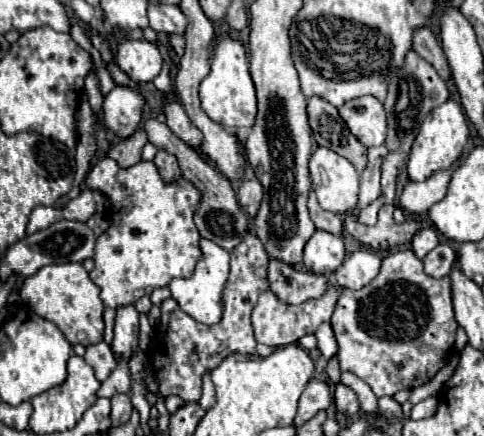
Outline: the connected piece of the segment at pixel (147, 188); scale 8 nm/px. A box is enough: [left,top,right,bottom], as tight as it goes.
[85,157,201,309]

